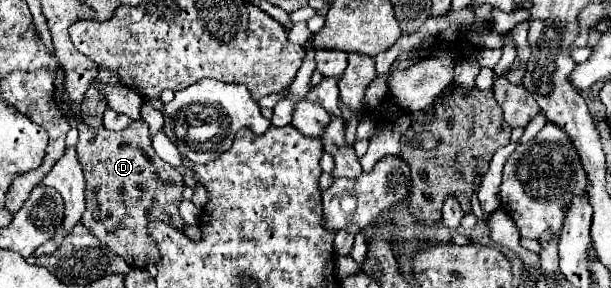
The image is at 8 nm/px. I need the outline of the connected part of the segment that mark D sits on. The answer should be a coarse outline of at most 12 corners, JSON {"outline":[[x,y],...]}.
{"outline":[[145,120],[79,126],[81,224],[133,268],[183,230],[183,176]]}

